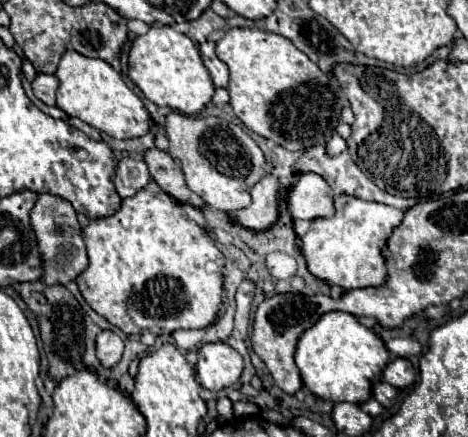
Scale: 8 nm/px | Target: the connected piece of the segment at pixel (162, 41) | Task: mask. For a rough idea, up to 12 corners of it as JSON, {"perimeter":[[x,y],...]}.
{"perimeter":[[162,24],[134,38],[128,78],[200,114],[214,84],[196,44]]}

